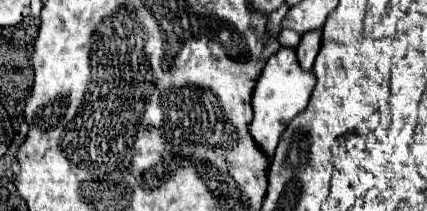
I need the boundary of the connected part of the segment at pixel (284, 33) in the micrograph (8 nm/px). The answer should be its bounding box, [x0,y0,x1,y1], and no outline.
[279,30,299,48]

